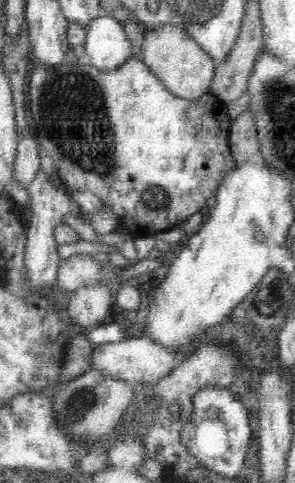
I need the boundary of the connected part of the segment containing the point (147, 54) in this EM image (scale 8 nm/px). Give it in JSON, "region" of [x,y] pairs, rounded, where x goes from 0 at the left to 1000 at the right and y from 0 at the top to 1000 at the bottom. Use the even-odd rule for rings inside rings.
{"region":[[[542,50],[502,60],[488,68],[481,118],[512,151],[600,201],[654,207],[712,193],[736,133],[614,56],[593,50]]]}

